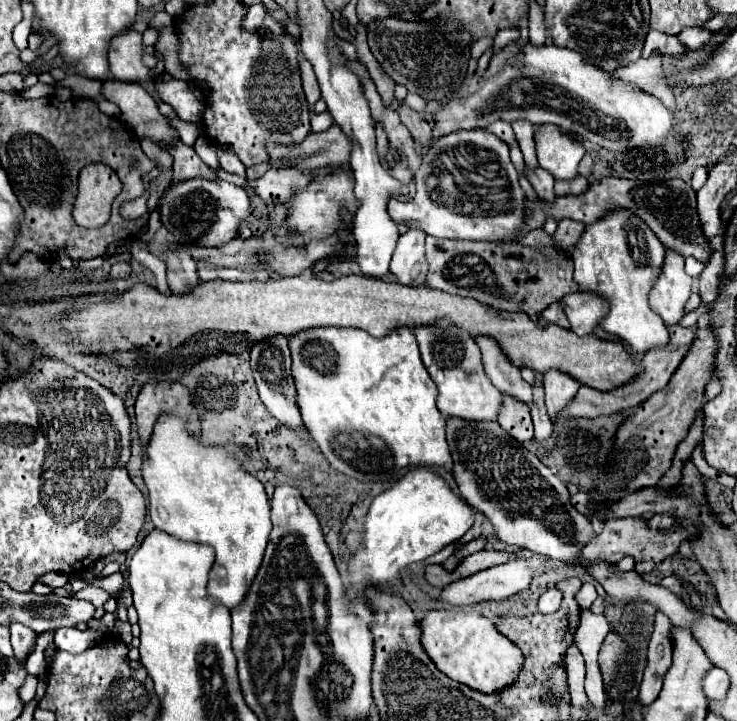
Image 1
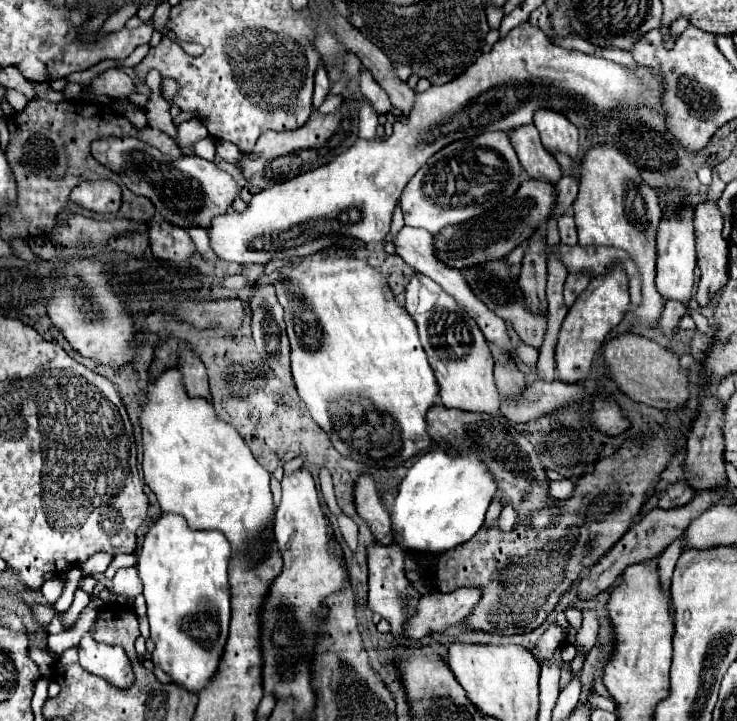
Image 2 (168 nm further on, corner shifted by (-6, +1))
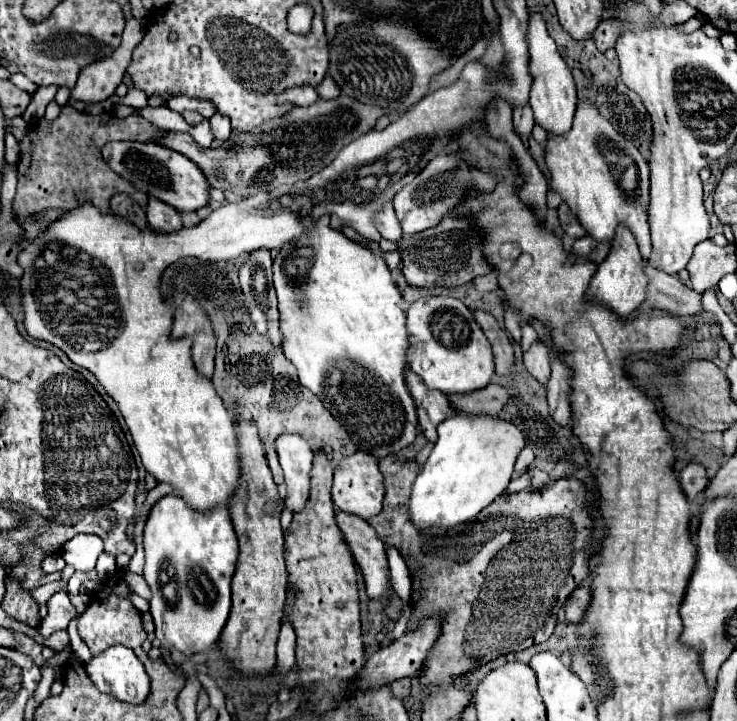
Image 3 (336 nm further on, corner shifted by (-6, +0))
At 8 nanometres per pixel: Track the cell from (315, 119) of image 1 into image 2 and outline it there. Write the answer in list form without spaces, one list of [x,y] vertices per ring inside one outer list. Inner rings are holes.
[[[329,94],[325,100],[323,100],[323,104],[321,104],[321,112],[335,112],[339,106],[341,106],[341,102],[343,102],[343,96],[341,94]]]

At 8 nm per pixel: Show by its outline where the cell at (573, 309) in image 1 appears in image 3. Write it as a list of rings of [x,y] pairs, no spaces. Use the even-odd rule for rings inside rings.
[[[619,227],[617,235],[613,239],[611,251],[607,255],[607,259],[597,267],[597,273],[591,277],[589,289],[585,293],[587,301],[605,305],[607,309],[611,309],[617,317],[625,319],[629,317],[645,299],[645,287],[647,287],[647,277],[641,271],[641,255],[635,243],[635,237],[631,235],[631,231],[627,227]]]

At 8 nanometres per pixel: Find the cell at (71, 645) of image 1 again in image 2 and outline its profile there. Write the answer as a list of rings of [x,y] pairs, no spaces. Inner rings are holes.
[[[87,632],[79,644],[79,662],[87,672],[105,678],[119,690],[125,690],[135,682],[131,660],[125,650],[121,646],[97,644],[91,638],[91,632]]]

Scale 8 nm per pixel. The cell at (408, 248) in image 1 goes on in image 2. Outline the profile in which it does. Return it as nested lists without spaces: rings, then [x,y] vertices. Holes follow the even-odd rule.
[[[417,274],[405,290],[405,310],[413,316],[419,328],[421,344],[429,356],[435,382],[439,386],[439,400],[447,408],[469,412],[497,414],[501,396],[493,380],[493,356],[489,344],[471,316],[431,278]]]

